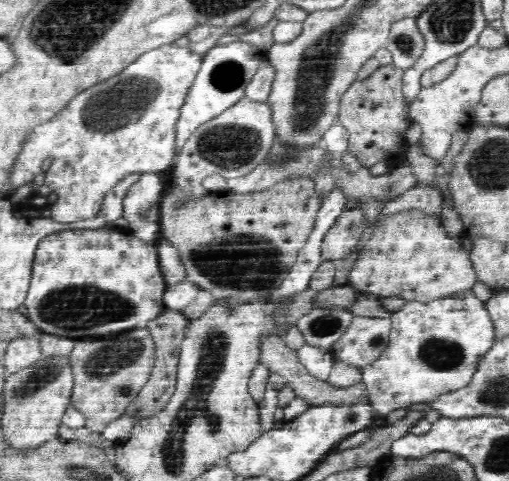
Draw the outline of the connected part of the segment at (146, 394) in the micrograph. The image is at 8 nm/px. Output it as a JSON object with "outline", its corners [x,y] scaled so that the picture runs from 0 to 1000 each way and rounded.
{"outline":[[[326,640],[306,663],[289,672],[287,682],[299,694],[306,721],[306,753],[301,755],[291,792],[246,850],[248,867],[259,873],[287,873],[322,854],[330,832],[344,815],[356,723],[363,705],[361,688],[369,676],[371,667],[354,649],[336,649]]]}

